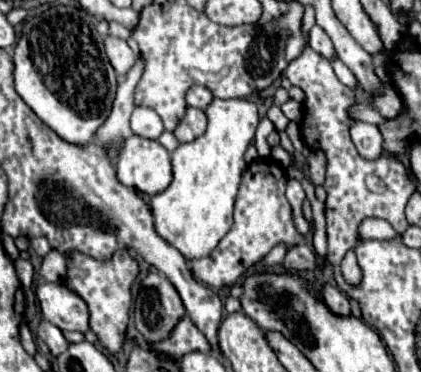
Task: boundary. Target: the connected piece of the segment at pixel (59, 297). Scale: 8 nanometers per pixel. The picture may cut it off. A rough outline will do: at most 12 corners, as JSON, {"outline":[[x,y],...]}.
{"outline":[[41,282],[43,316],[59,330],[89,330],[89,308],[65,284]]}

